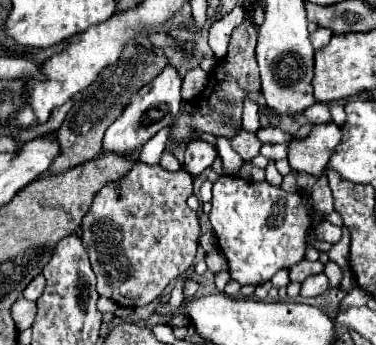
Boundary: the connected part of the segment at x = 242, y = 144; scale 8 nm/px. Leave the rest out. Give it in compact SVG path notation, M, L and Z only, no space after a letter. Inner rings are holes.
M240 129L240 133L236 133L232 139L232 149L244 159L244 161L250 161L252 157L256 157L260 153L260 147L262 143L258 141L258 137L254 133L248 133L246 129Z

